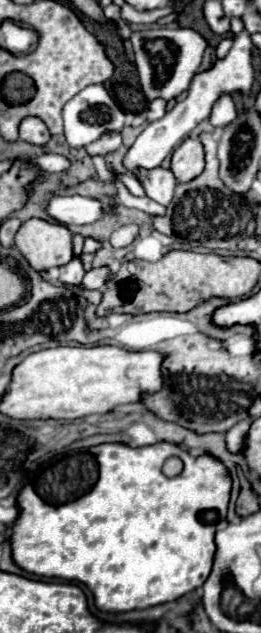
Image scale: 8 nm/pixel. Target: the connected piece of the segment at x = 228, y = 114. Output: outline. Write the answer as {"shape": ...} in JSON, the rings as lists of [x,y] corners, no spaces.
{"shape":[[[221,96],[219,98],[219,104],[215,104],[213,112],[211,112],[211,124],[215,128],[223,128],[227,126],[231,120],[235,118],[235,106],[233,106],[233,100],[231,96]]]}

